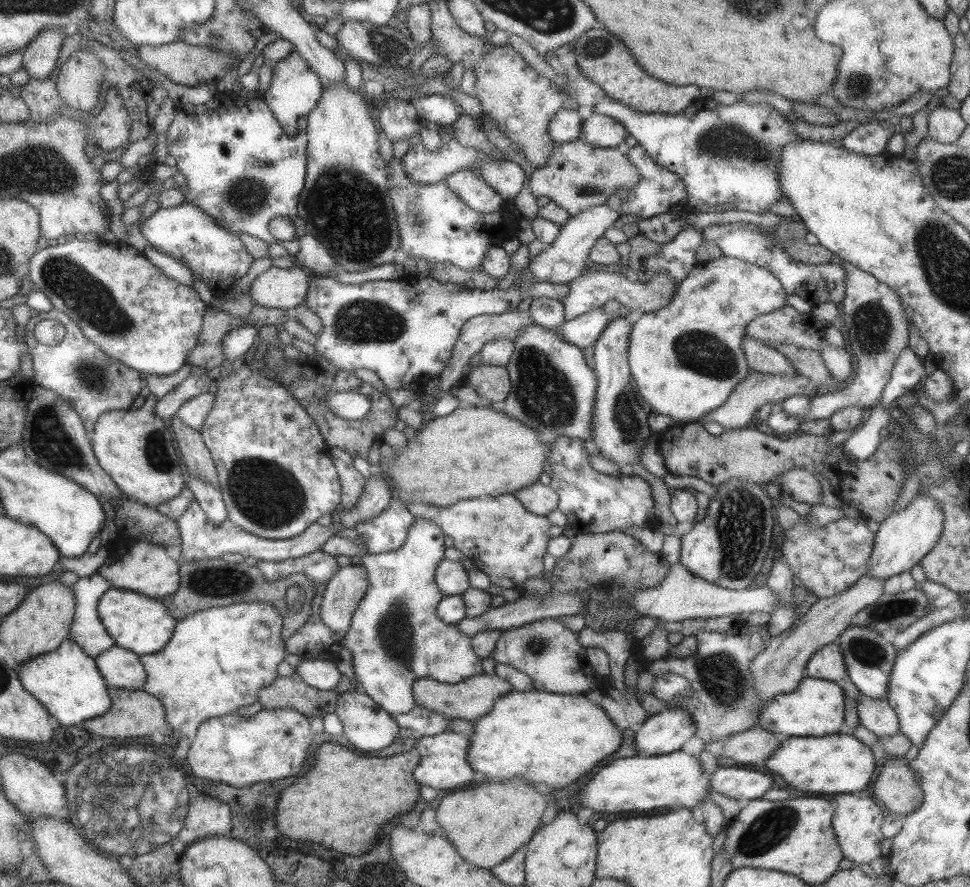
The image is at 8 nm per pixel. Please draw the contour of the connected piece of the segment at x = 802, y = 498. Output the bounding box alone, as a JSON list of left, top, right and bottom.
[777,467,823,505]

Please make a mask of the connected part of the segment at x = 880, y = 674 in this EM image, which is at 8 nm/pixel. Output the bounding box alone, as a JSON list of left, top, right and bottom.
[838,626,898,700]

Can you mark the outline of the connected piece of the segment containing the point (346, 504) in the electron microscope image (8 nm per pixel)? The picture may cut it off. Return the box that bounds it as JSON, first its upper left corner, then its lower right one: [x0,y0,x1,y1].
[329,447,365,510]

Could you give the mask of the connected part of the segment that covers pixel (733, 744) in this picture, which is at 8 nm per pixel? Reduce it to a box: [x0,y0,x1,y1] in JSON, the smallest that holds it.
[721,728,779,764]

